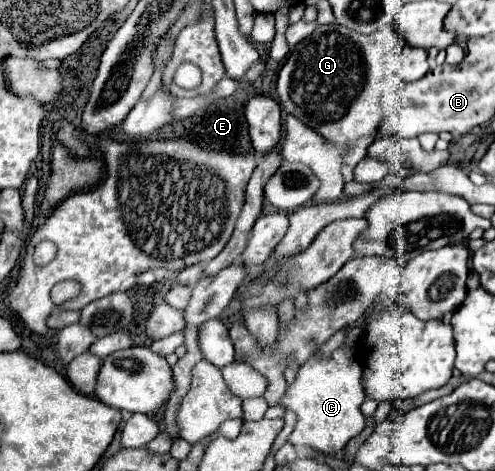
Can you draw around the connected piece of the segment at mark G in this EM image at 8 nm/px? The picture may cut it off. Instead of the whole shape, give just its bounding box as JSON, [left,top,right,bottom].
[278,23,428,183]

